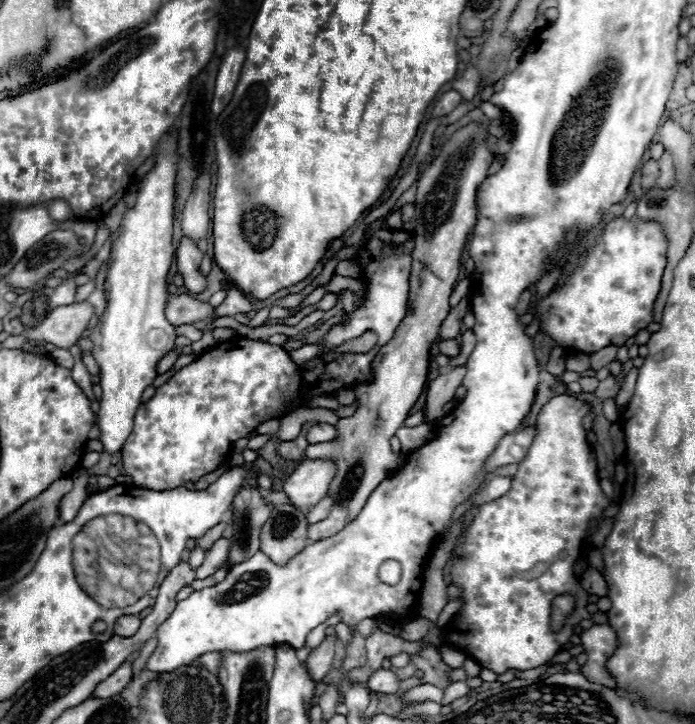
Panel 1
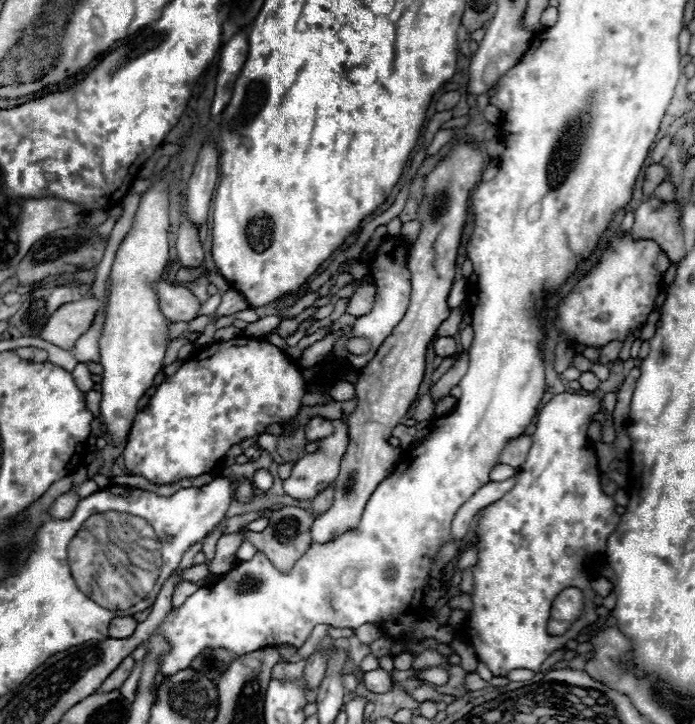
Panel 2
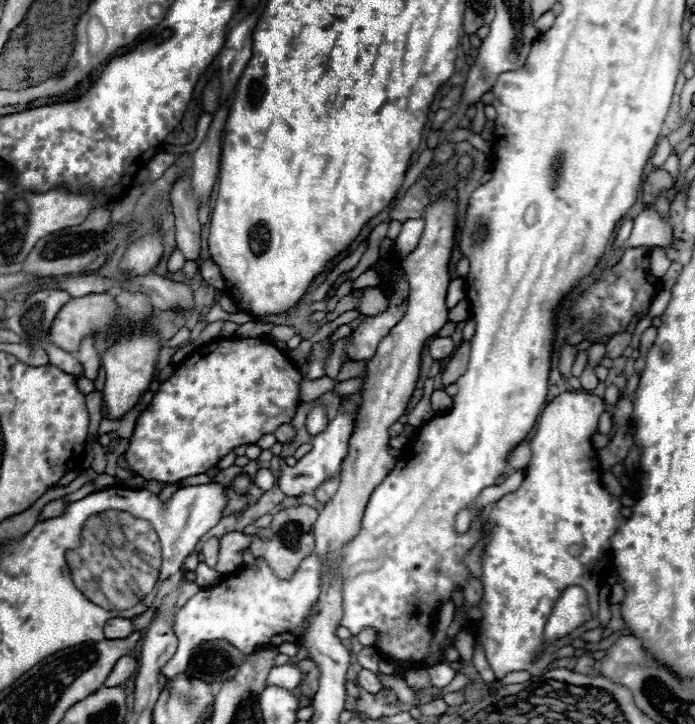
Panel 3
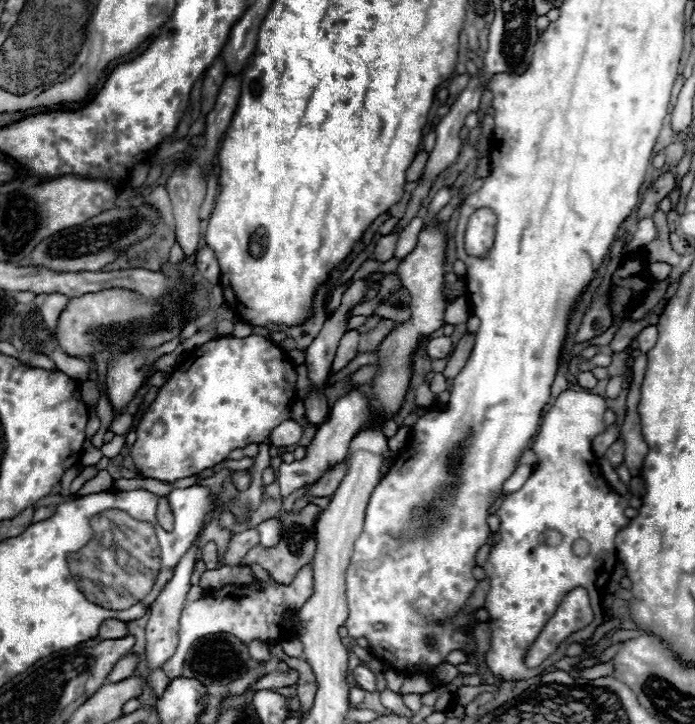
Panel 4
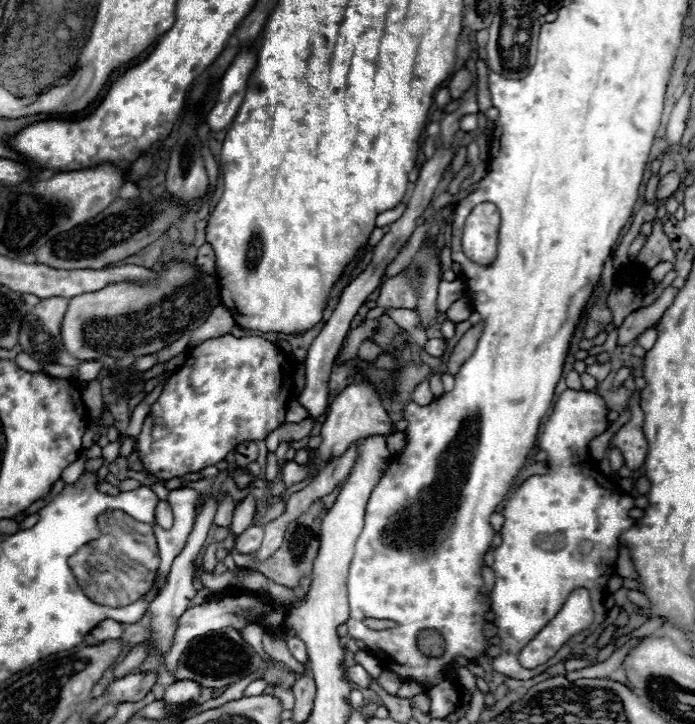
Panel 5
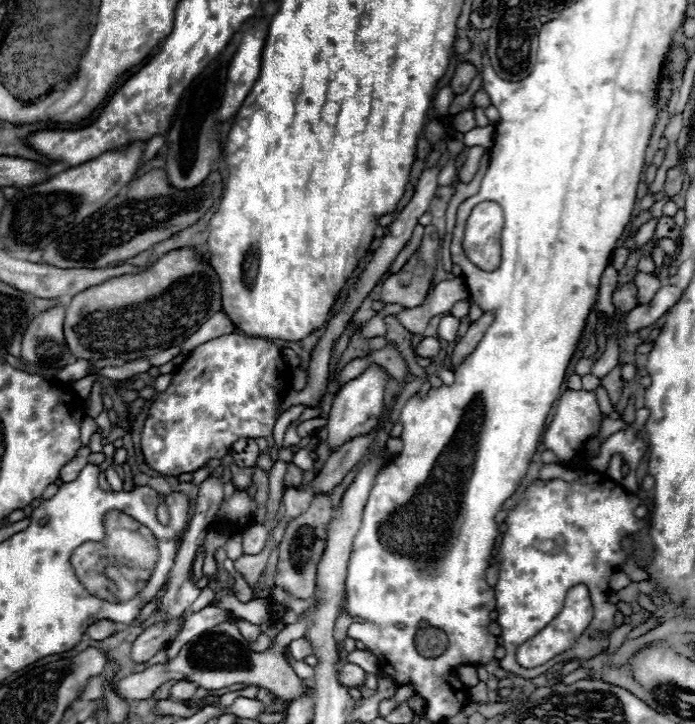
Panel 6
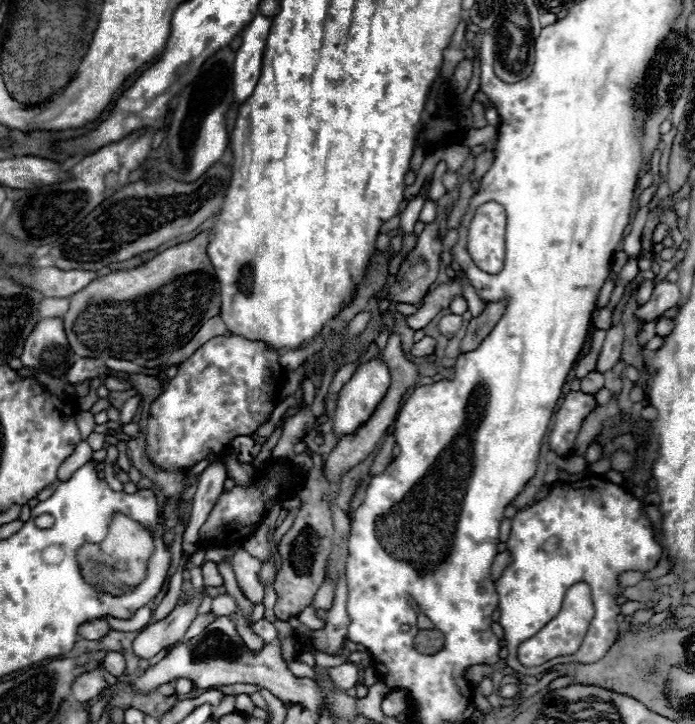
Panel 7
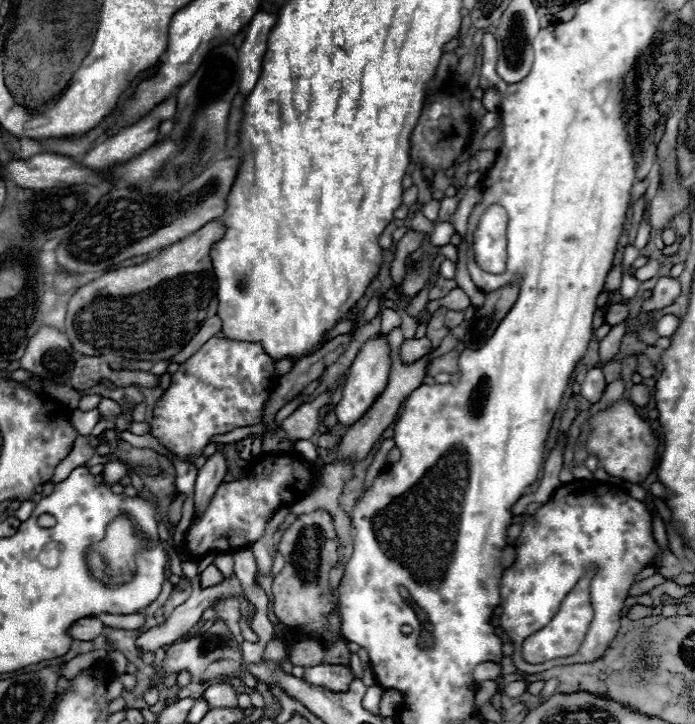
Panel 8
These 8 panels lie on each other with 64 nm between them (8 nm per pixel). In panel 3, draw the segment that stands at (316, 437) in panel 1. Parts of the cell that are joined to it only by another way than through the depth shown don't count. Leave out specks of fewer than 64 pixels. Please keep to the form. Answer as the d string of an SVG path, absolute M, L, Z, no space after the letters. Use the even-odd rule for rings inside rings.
M316 406L310 414L308 414L308 420L306 420L306 428L308 428L308 434L310 436L316 436L320 432L324 432L328 426L328 418L326 418L326 412L322 406Z

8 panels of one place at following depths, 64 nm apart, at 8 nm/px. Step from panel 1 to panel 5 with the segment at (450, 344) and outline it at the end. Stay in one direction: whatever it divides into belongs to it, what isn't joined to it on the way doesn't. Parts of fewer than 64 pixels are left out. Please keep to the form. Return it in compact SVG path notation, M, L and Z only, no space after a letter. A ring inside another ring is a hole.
M432 338L432 340L426 342L424 350L426 350L430 356L440 358L440 356L446 352L446 340L444 340L444 338Z

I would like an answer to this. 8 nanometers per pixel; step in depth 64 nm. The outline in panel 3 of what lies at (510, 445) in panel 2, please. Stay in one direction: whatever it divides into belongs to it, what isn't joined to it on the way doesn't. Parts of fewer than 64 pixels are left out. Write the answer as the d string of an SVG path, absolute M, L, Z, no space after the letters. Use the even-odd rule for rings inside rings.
M528 440L520 442L520 444L508 454L508 464L510 464L514 470L524 468L524 466L528 464L528 460L530 460L530 444L528 444Z

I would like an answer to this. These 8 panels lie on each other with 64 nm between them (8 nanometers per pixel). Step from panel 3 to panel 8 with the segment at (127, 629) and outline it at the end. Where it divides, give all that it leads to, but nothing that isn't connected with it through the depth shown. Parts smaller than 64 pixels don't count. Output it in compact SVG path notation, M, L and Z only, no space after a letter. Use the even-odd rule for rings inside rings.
M84 618L70 628L70 634L76 640L94 640L102 634L102 628L104 624L98 618Z

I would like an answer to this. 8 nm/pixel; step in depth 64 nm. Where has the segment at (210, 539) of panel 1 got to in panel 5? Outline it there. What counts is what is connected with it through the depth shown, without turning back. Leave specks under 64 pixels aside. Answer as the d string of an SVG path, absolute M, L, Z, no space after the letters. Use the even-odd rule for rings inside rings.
M208 544L208 546L204 548L202 566L204 566L204 570L206 570L206 572L212 572L212 570L216 568L216 564L218 564L218 560L216 560L216 550L218 550L218 546L216 546L216 544Z

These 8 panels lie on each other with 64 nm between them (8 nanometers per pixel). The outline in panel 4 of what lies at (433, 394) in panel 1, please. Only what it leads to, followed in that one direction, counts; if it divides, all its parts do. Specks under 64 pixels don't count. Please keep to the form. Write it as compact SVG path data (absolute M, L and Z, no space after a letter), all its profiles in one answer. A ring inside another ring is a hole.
M466 334L466 336L456 344L454 352L452 352L450 358L448 358L448 364L446 364L444 372L442 372L446 380L454 380L454 378L462 372L468 356L470 356L470 352L472 352L472 348L474 348L474 336L472 336L472 334Z

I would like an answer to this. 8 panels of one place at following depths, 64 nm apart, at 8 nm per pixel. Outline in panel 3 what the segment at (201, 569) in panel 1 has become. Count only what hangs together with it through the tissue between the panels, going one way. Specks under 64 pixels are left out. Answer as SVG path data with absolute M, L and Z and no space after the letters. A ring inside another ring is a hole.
M230 532L222 536L220 548L218 548L218 562L216 562L216 572L234 572L238 570L244 560L242 560L242 550L250 546L250 536L244 532Z

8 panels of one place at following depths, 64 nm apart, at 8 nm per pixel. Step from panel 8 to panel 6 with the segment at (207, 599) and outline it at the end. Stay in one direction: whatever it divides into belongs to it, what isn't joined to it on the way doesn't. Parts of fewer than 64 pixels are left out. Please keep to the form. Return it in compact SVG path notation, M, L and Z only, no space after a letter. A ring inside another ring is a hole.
M182 616L176 618L176 620L172 620L172 622L168 622L168 624L160 624L160 622L158 622L158 624L150 626L146 632L142 632L142 634L134 640L134 644L132 644L132 652L130 652L132 662L136 662L136 664L146 662L146 660L150 660L160 648L168 646L168 644L176 638L176 634L178 634L178 630L180 630L180 622L182 622Z

